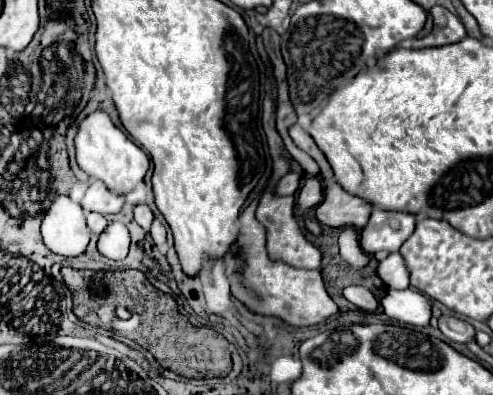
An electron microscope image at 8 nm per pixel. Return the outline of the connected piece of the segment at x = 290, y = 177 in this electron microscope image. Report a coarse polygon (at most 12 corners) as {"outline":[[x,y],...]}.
{"outline":[[286,174],[276,182],[276,194],[294,194],[300,188],[298,174]]}

